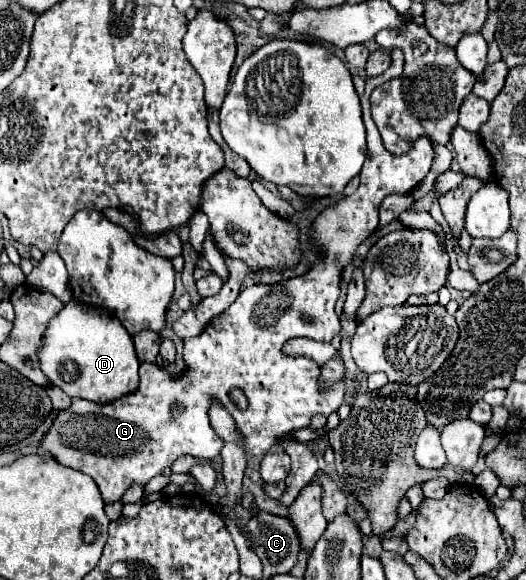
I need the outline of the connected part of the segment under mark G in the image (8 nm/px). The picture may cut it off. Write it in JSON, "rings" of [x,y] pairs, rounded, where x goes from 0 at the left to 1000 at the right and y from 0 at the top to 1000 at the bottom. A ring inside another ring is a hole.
{"rings":[[[747,83],[743,100],[747,100],[747,107],[743,107],[740,121],[732,121],[724,131],[698,134],[694,162],[686,169],[690,210],[698,221],[698,272],[694,272],[694,283],[686,293],[683,324],[667,338],[656,338],[644,348],[622,355],[614,366],[606,366],[606,372],[591,386],[591,414],[587,417],[591,417],[591,428],[606,438],[606,448],[595,452],[591,466],[584,466],[576,476],[561,476],[561,479],[515,490],[515,493],[485,490],[485,493],[466,497],[454,507],[454,514],[428,538],[409,545],[378,579],[352,586],[352,600],[348,600],[352,638],[344,645],[325,648],[314,634],[287,628],[287,624],[276,624],[276,628],[268,628],[268,662],[257,676],[230,683],[226,690],[219,690],[211,697],[196,697],[196,700],[169,693],[169,690],[139,686],[131,703],[112,707],[108,721],[101,724],[97,741],[78,759],[78,772],[89,783],[105,786],[116,800],[173,821],[184,831],[200,869],[215,869],[215,866],[230,862],[238,845],[249,841],[253,834],[279,834],[287,824],[310,817],[310,810],[325,807],[329,797],[344,786],[371,786],[371,790],[416,786],[416,779],[424,772],[424,759],[416,759],[416,752],[409,748],[409,741],[401,738],[397,721],[394,721],[401,693],[416,693],[432,703],[432,710],[439,714],[439,721],[451,731],[451,745],[462,755],[466,783],[492,786],[492,790],[504,786],[508,779],[515,779],[538,752],[557,748],[572,738],[584,738],[595,717],[603,717],[603,714],[625,717],[629,710],[637,710],[652,697],[652,666],[633,666],[610,683],[606,662],[603,662],[606,628],[599,621],[576,617],[576,614],[546,617],[546,614],[538,614],[534,597],[549,583],[561,583],[561,579],[584,579],[584,583],[595,583],[606,590],[629,590],[629,583],[648,572],[648,555],[644,555],[644,545],[637,541],[637,524],[641,524],[644,507],[648,507],[652,466],[663,459],[679,424],[686,417],[694,417],[713,400],[717,383],[721,383],[724,348],[743,334],[762,334],[762,338],[778,334],[785,324],[793,324],[793,317],[812,303],[812,297],[819,290],[819,279],[827,269],[819,241],[797,238],[785,248],[785,255],[774,262],[774,269],[747,269],[743,262],[732,259],[724,234],[721,234],[721,224],[705,203],[702,166],[705,166],[709,152],[766,128],[766,114],[770,114],[766,90],[759,83]],[[443,666],[454,666],[466,672],[470,690],[473,690],[470,707],[451,707],[439,697],[435,669],[443,669]]]}

